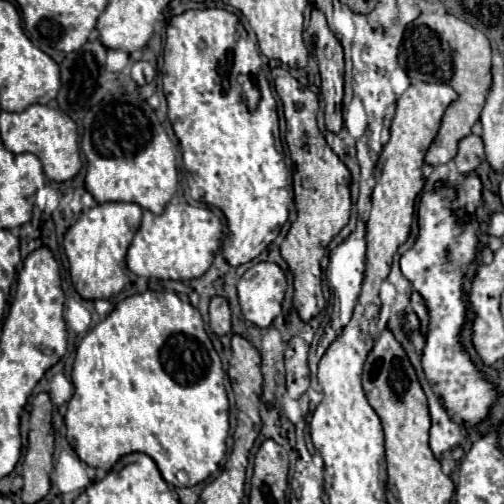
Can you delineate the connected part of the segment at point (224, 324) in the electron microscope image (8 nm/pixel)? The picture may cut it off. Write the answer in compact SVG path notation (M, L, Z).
M213 297L209 305L209 325L217 335L231 333L231 311L225 297Z

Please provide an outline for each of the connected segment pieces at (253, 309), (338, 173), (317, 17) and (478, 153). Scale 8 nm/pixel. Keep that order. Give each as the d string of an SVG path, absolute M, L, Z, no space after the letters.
M261 261L249 267L237 283L239 303L245 319L257 327L269 327L281 313L287 279L279 265Z
M275 67L271 71L275 91L279 99L283 101L283 113L287 121L287 147L291 153L291 159L295 161L297 175L301 177L301 185L295 185L295 205L297 205L297 219L291 223L291 229L281 243L281 255L289 263L289 269L295 277L295 295L293 295L293 307L297 309L299 317L303 321L309 321L315 317L323 307L323 291L321 291L321 259L327 251L327 245L331 239L347 225L349 211L351 211L351 197L349 197L349 185L351 185L351 173L345 167L343 161L327 147L325 137L321 135L317 127L317 109L319 99L317 95L301 85L287 69Z
M313 9L309 31L315 37L315 57L321 71L321 97L325 101L325 125L329 131L339 133L343 127L343 47L329 31L325 15Z
M467 135L459 141L459 151L455 155L455 165L461 173L475 171L485 161L485 145L479 135Z

